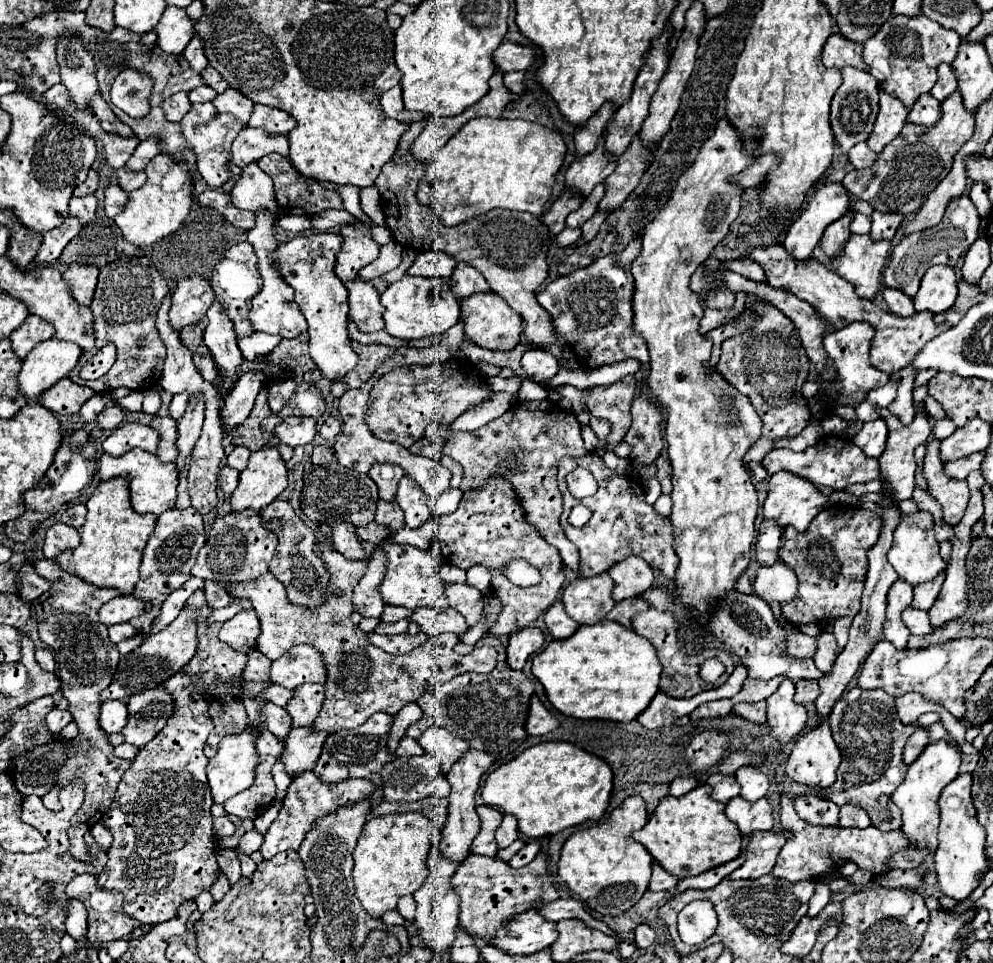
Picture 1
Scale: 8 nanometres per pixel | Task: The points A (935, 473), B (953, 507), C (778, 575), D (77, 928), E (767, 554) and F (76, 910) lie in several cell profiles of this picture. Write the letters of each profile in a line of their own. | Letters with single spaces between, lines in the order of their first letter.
A B
C
D F
E

